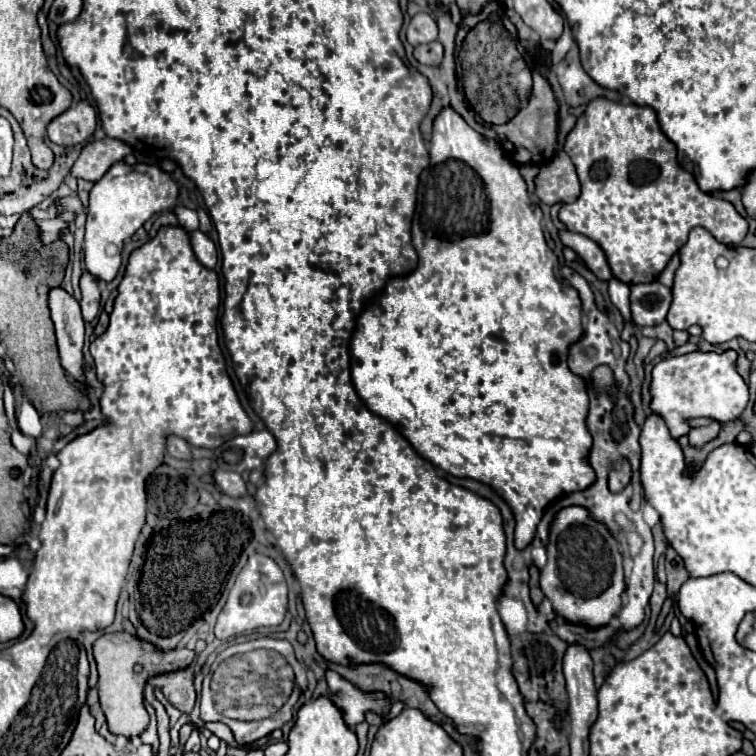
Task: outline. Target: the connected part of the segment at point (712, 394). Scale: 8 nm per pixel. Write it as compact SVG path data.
M692 352L686 356L668 356L660 360L652 370L650 384L652 404L650 408L666 422L670 434L680 438L690 432L686 420L708 416L718 422L732 422L742 416L748 404L748 384L736 370L736 352Z

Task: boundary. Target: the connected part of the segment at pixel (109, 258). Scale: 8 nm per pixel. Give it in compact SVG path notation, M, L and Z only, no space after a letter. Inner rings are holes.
M116 162L92 188L90 206L86 218L86 234L84 234L84 262L86 270L98 282L112 282L122 266L122 250L124 242L144 226L148 218L158 212L174 208L178 202L178 186L158 166L134 164L128 166L124 162Z

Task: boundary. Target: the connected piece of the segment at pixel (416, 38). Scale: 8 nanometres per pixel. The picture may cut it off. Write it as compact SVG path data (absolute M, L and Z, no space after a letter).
M418 12L408 30L406 30L406 38L412 46L418 46L418 44L426 44L426 42L432 42L438 38L438 26L436 26L436 20L426 14L426 12Z

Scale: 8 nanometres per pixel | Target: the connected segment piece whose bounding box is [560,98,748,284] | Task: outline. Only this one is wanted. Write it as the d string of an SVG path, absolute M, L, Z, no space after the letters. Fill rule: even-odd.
M606 98L592 100L578 118L574 130L568 134L564 152L576 166L582 192L576 202L564 204L560 208L560 222L566 226L566 230L594 240L604 250L614 278L624 284L656 280L670 258L680 250L680 246L686 244L688 232L696 226L706 228L718 242L728 246L740 244L748 232L748 222L736 212L732 204L704 194L698 188L694 176L686 170L680 170L676 162L676 146L660 130L656 112L648 106L624 106Z

